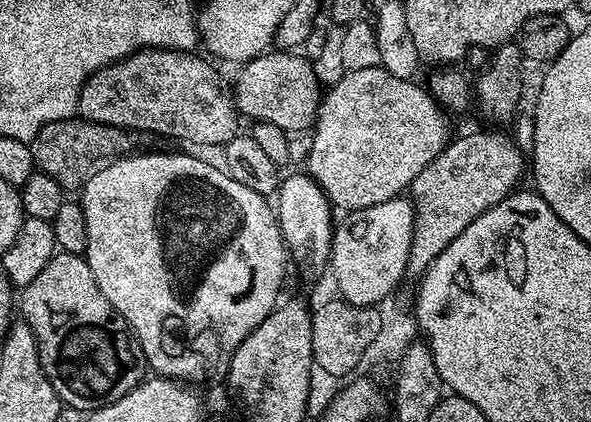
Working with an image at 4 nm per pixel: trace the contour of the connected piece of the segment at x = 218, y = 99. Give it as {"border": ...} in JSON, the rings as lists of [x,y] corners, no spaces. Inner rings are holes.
{"border":[[[144,48],[94,72],[79,92],[78,115],[105,126],[126,128],[136,134],[152,132],[155,136],[172,136],[175,140],[188,140],[191,144],[222,146],[240,135],[241,113],[235,106],[235,93],[210,59],[202,60],[191,52],[176,52],[170,48]]]}

